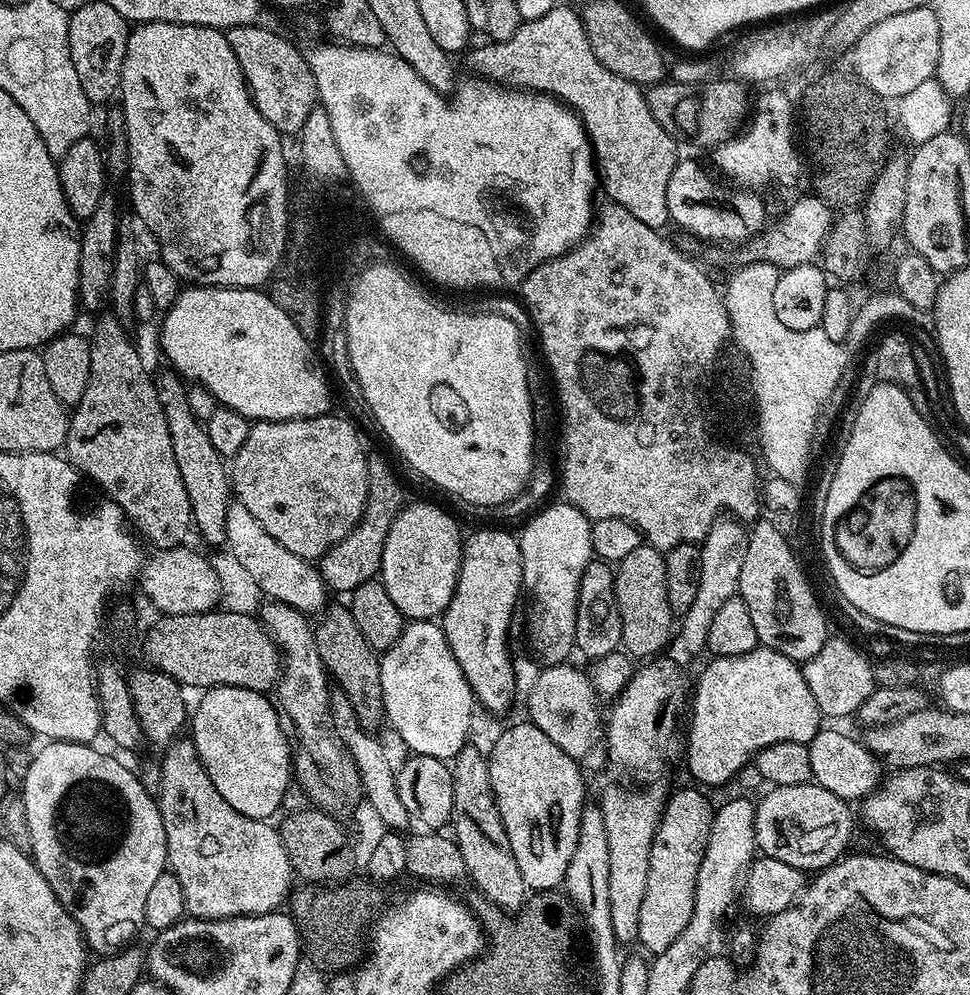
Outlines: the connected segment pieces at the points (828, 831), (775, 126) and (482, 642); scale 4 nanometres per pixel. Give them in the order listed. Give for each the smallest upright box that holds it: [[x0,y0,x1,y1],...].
[[756,782,852,874],[714,92,800,190],[442,528,523,714]]

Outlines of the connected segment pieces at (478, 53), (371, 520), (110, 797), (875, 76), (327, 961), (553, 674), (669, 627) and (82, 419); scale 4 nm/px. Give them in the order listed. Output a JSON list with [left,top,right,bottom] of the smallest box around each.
[[463,6,678,230],[318,455,405,594],[22,740,168,954],[850,7,939,101],[290,884,380,974],[527,662,602,760],[614,542,674,658],[63,310,194,549]]

